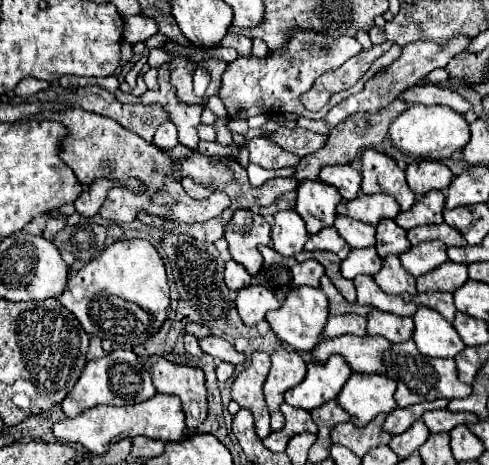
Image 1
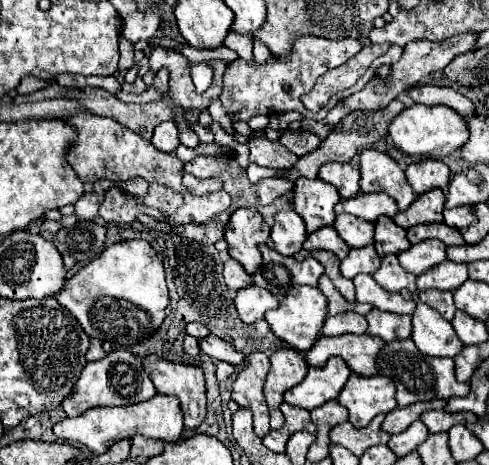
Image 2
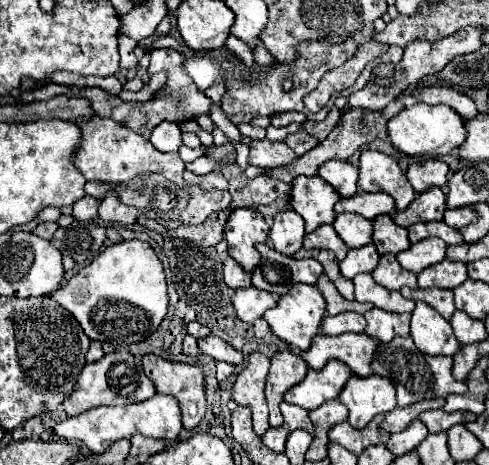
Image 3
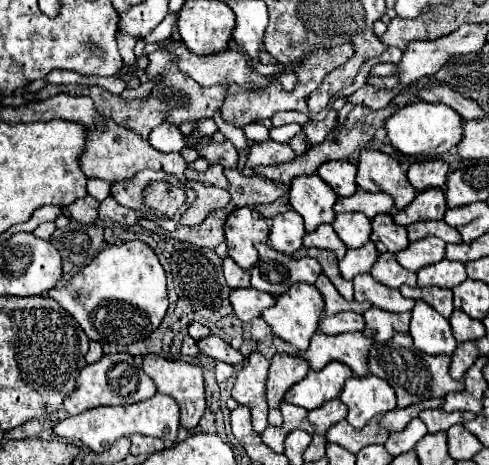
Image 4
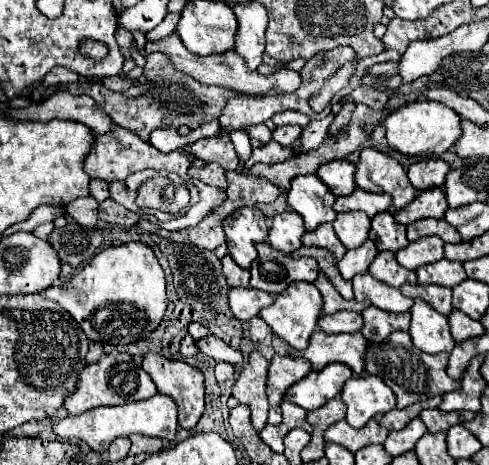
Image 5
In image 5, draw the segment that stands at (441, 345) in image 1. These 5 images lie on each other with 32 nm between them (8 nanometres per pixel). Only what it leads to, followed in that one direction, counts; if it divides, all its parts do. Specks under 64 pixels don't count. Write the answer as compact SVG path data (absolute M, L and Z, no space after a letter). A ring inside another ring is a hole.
M416 300L410 312L412 320L408 332L418 350L426 354L452 352L456 342L450 334L446 316L440 316L430 304L424 304L424 300Z

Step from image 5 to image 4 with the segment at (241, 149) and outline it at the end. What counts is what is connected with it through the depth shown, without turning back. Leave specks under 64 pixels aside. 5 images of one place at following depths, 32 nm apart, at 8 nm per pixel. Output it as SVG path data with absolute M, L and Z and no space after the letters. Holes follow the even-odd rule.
M216 112L216 116L212 118L214 122L216 122L216 126L218 126L218 130L238 148L238 150L248 150L250 146L246 144L246 136L244 136L244 132L240 130L240 128L236 128L234 124L228 124L228 122L224 122L222 120L222 114L220 112Z

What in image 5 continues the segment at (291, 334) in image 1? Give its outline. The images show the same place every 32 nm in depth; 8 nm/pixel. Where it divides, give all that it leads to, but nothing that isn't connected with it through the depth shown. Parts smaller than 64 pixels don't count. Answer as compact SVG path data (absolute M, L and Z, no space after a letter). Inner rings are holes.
M308 282L290 284L282 294L274 296L272 306L266 306L260 312L260 318L264 318L264 322L272 328L272 332L276 336L280 336L282 340L286 340L296 350L304 350L308 346L312 332L318 328L320 316L322 316L322 296L316 290L316 286L308 284Z

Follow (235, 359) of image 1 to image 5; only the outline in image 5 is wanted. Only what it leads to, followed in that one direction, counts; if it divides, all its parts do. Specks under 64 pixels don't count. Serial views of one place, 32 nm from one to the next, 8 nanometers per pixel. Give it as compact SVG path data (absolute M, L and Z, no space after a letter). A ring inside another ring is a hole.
M208 334L206 338L198 340L196 346L200 348L200 352L204 352L206 356L210 356L218 362L228 362L228 364L240 364L242 362L240 350L234 350L232 346L228 346L224 340L220 340L214 334Z

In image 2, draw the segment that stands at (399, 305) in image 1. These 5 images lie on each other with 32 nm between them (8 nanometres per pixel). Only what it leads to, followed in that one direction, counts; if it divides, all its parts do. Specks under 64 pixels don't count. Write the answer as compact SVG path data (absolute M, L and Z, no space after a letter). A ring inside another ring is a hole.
M370 274L356 276L354 286L356 286L356 300L372 304L378 310L394 314L412 314L416 310L416 304L412 300L404 300L400 294L386 292L376 284L376 280Z

